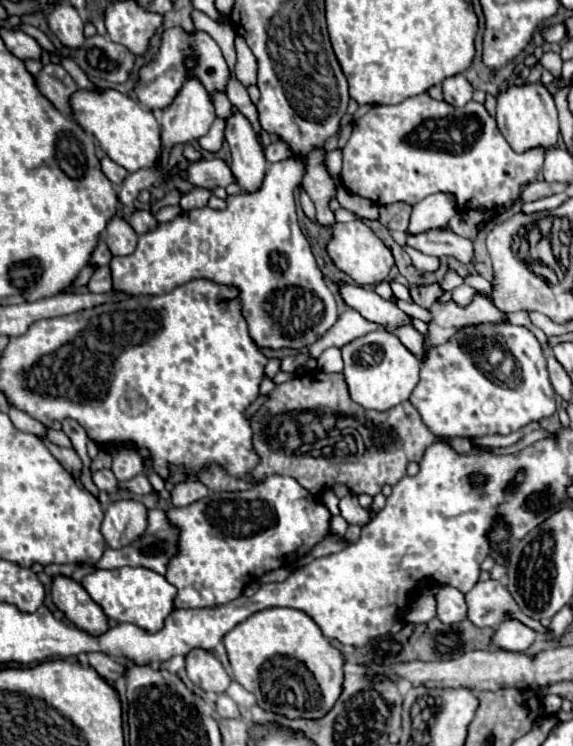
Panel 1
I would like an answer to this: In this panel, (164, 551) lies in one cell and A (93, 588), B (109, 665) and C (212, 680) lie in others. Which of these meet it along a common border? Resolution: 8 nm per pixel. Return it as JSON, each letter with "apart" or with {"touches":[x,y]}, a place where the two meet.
{"A":{"touches":[133,566]},"B":"apart","C":"apart"}

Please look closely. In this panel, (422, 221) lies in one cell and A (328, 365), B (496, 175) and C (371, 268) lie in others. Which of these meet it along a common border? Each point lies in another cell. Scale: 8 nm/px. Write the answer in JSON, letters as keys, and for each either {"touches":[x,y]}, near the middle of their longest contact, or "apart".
{"A":"apart","B":{"touches":[444,192]},"C":"apart"}

